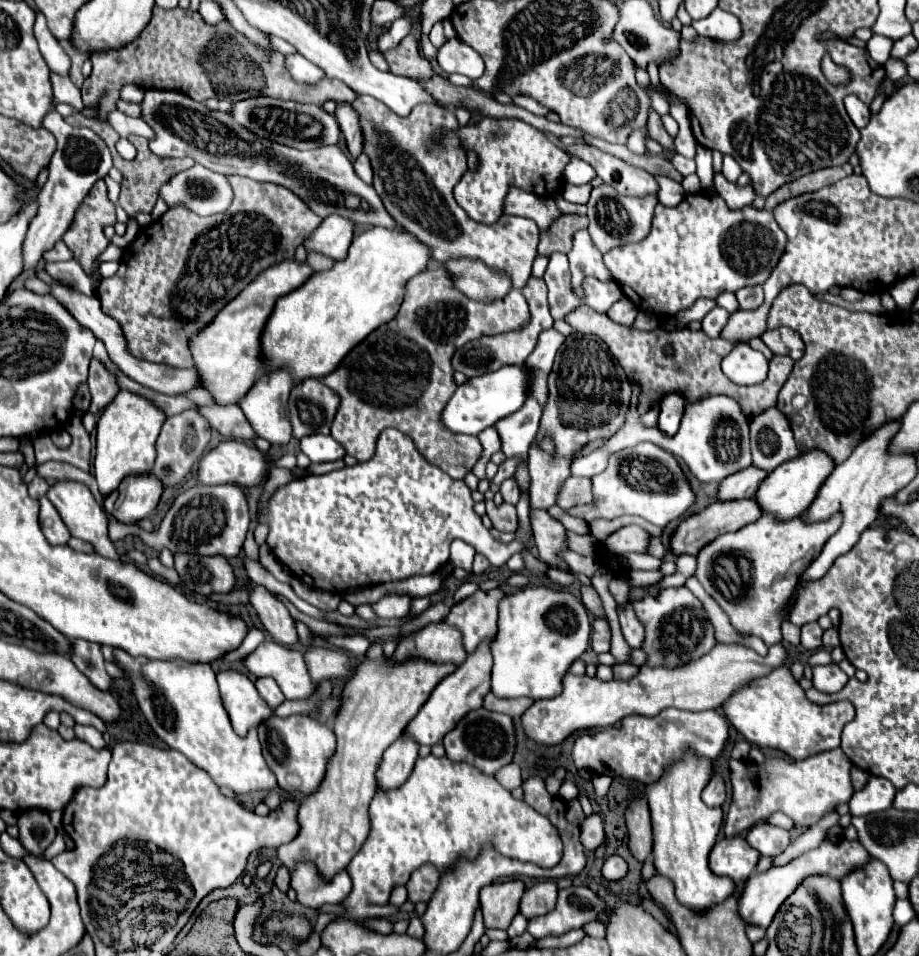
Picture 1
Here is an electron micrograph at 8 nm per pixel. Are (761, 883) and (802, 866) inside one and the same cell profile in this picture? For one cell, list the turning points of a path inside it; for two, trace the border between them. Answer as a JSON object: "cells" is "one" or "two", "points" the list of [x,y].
{"cells":"one","points":[[781,885]]}

